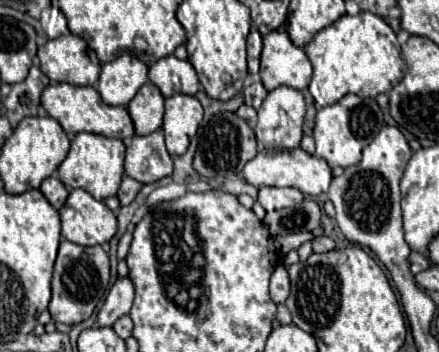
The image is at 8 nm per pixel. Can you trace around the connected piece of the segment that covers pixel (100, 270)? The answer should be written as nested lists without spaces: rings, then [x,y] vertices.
[[[61,239],[53,273],[53,297],[49,303],[49,313],[53,321],[69,325],[85,321],[105,295],[107,283],[109,283],[109,257],[99,245],[81,247],[67,239]]]

